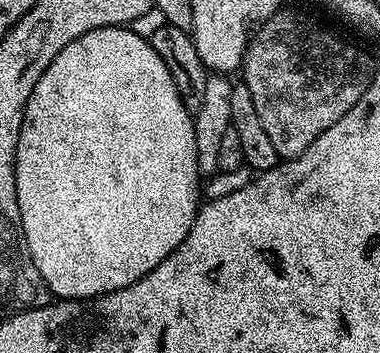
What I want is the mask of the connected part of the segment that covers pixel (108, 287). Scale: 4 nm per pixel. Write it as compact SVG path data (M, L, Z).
M129 26L101 27L84 33L84 37L76 37L44 69L40 81L36 81L36 89L32 89L32 97L28 97L26 112L22 118L20 137L16 145L16 197L20 205L20 221L24 229L26 244L30 250L36 269L40 269L40 277L45 290L51 296L62 301L81 301L96 299L116 289L124 289L140 277L152 273L164 257L168 257L188 237L194 220L198 217L200 195L194 192L194 186L200 183L198 158L196 157L196 133L192 112L180 101L180 93L176 93L176 81L172 81L172 73L168 73L168 65L160 61L160 53L152 49L149 39L140 37Z

